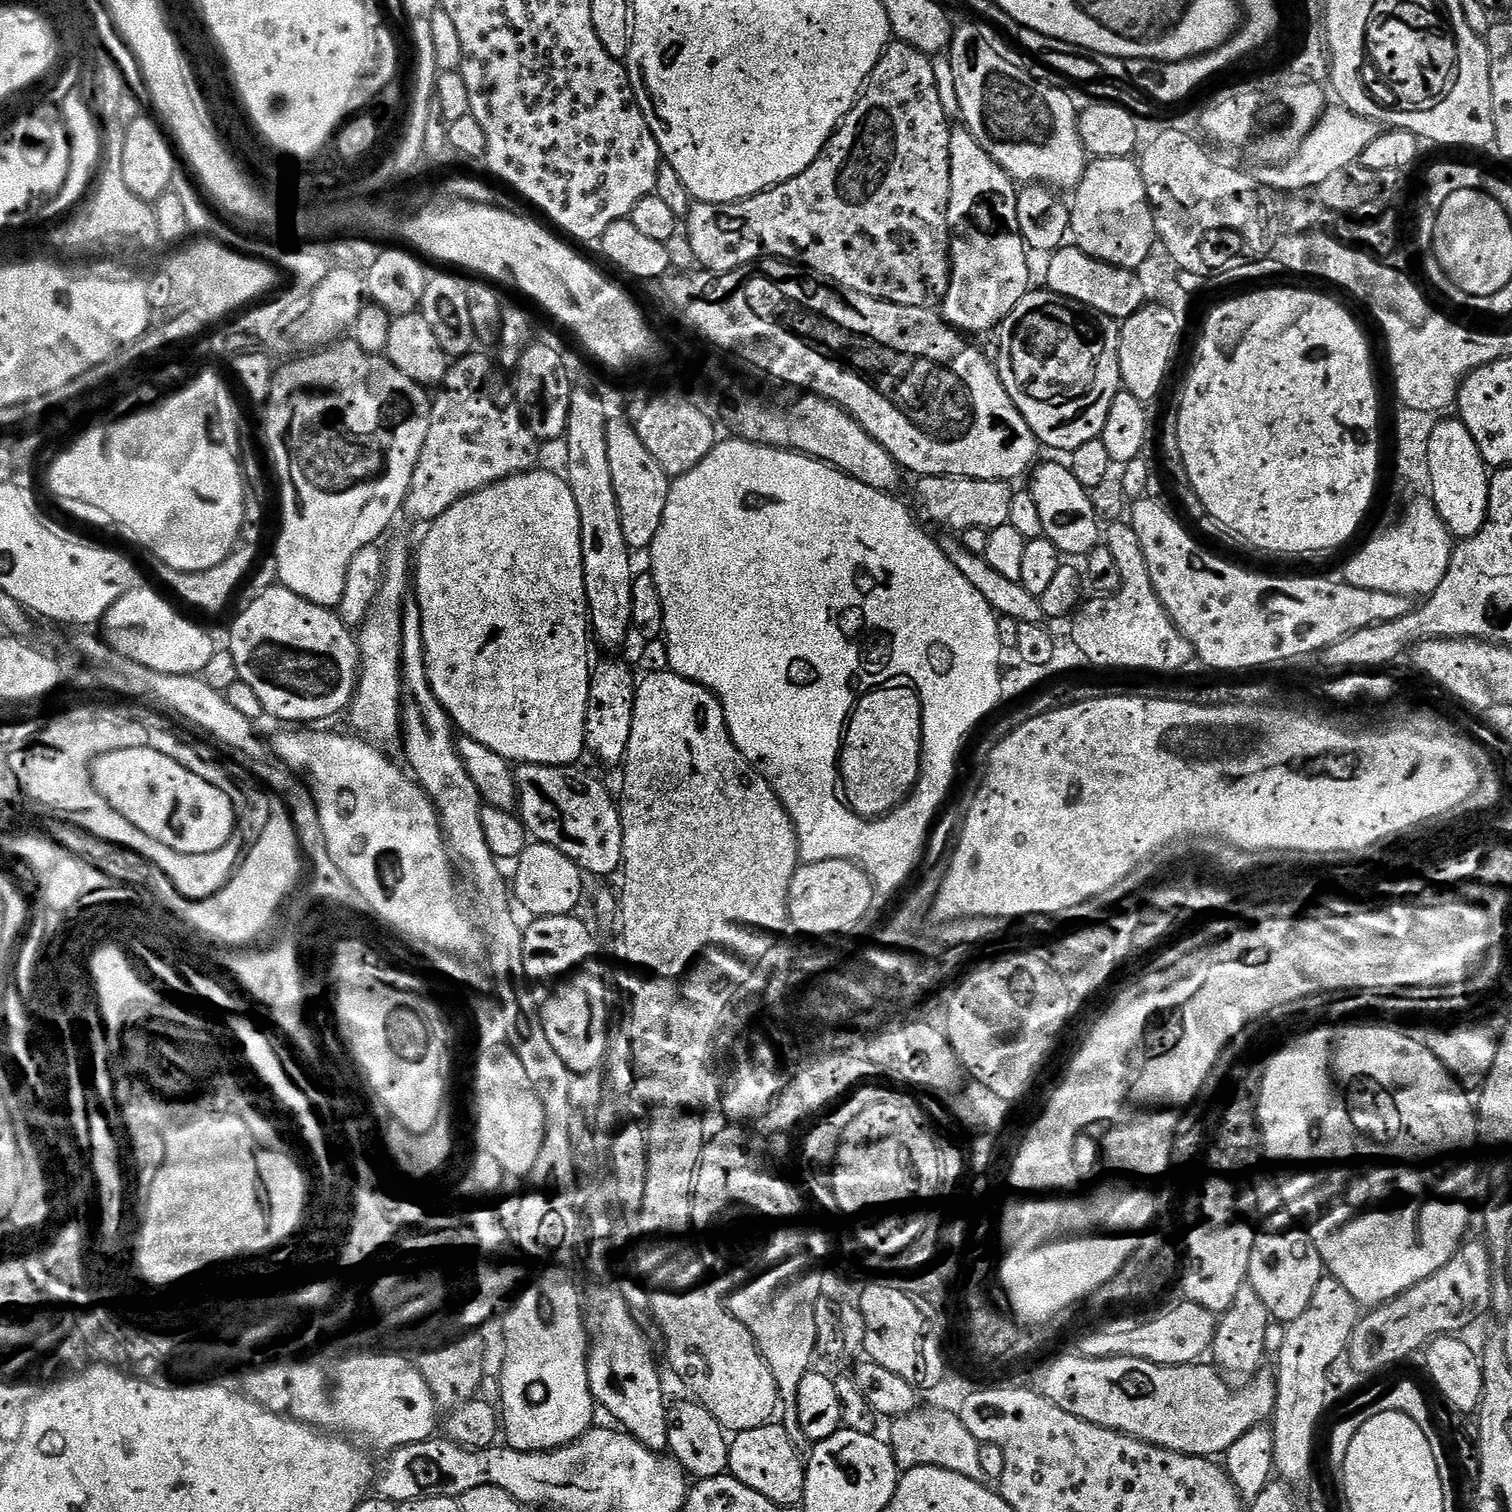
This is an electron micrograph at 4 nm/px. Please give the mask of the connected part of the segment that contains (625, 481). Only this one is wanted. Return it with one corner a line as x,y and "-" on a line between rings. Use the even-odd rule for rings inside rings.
627,418
609,419
606,426
606,454
610,457
610,478
614,478
614,494
618,498
618,514
622,518
622,535
629,548
633,550
651,549
654,538
658,534
658,526
662,526
662,514
666,514
666,498
670,487
670,477
664,472
645,443
638,438
634,426

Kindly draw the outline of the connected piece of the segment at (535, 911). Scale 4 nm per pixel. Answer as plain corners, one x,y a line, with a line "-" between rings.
529,843
515,861
516,873
510,876
510,892
515,903
529,912
529,917
570,916
577,911
584,896
585,873
562,850
549,844

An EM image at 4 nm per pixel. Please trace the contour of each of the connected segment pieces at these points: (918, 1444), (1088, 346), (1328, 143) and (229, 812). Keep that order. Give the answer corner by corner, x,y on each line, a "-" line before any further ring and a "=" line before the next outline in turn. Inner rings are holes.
917,1410
910,1415
895,1419
891,1426
888,1441
892,1445
892,1453
901,1471
920,1468
922,1465
934,1465
953,1470
954,1473
962,1474
972,1481
984,1480
982,1465
979,1463
981,1443
974,1438
970,1430
966,1429
957,1413
=
1030,290
1001,322
998,335
1000,353
994,356
994,363
1002,378
1002,386
1006,386
1006,394
1010,394
1014,406
1018,406
1039,443
1045,449
1057,448
1064,454
1070,454
1078,450
1078,446
1098,440
1106,426
1106,414
1110,414
1110,402
1114,402
1116,395
1122,391
1118,321
1062,294
=
1343,106
1325,107
1320,121
1310,130
1310,134
1302,142
1302,146
1285,164
1270,164
1261,167
1258,172
1260,183
1271,188
1277,194
1304,194
1315,190
1322,181
1337,170
1357,163
1360,155
1382,133
1382,126
1376,120
1362,118
1362,114
1354,114
1354,110
=
145,746
104,752
90,767
103,803
170,850
210,854
222,850
237,835
237,801
158,750

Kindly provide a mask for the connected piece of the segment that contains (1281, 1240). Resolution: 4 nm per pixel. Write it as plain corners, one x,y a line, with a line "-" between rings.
1276,1218
1269,1219
1265,1223
1268,1225
1257,1231
1254,1250
1250,1250
1247,1283
1254,1286
1254,1294
1262,1298
1273,1321
1286,1326
1310,1306
1310,1298
1314,1298
1314,1290
1318,1290
1318,1282
1326,1274
1326,1269
1307,1231
1280,1222

